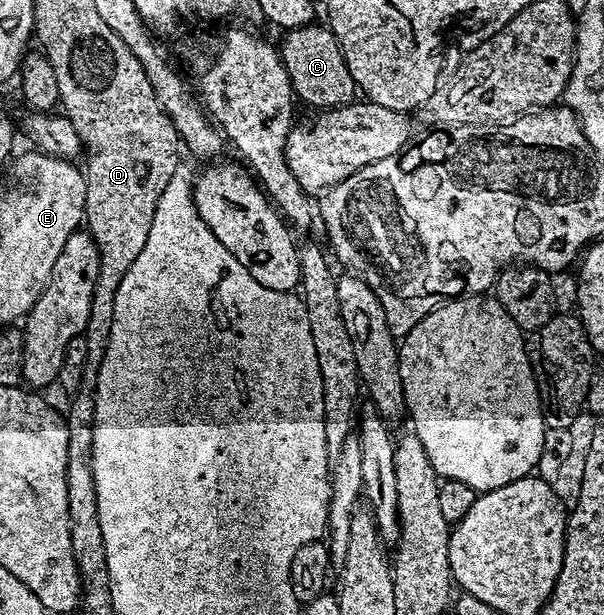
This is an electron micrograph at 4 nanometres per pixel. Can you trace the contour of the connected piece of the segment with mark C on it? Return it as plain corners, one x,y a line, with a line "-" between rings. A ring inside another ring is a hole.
310,25
294,27
282,43
279,43
279,54
289,74
293,94
298,100
310,103
314,109
343,107
354,102
358,94
357,84
347,69
341,47
328,26

